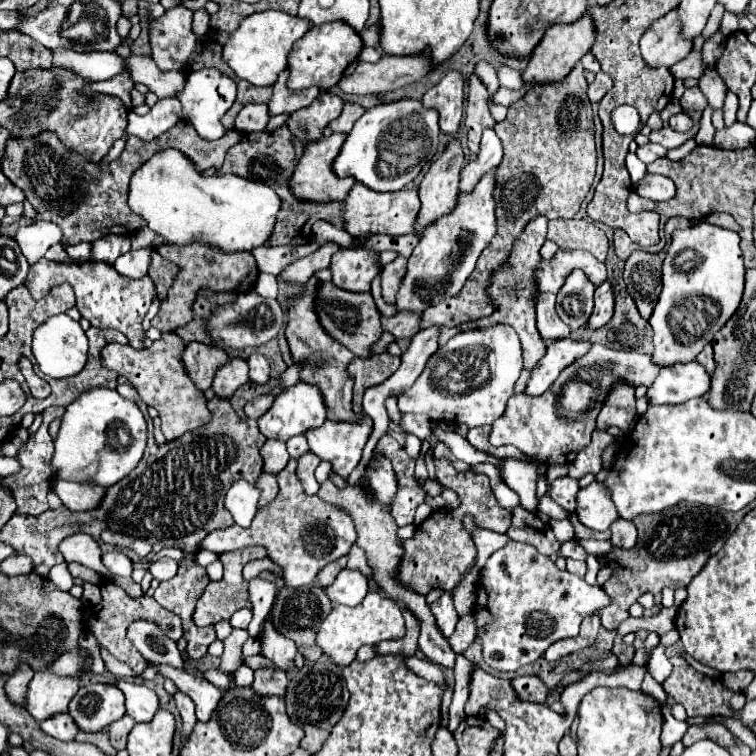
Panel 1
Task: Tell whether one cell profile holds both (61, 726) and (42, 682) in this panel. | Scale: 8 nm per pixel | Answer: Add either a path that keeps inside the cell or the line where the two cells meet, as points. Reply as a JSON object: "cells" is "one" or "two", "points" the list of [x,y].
{"cells":"two","points":[[40,723],[44,722],[45,720],[48,720],[49,718],[51,718],[51,716],[56,716],[60,713],[66,713]]}

